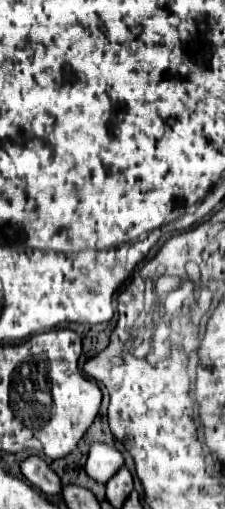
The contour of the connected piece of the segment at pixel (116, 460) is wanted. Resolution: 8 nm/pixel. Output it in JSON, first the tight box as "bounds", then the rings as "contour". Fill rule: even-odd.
{"bounds":[86,442,124,484],"contour":[[[94,442],[90,446],[86,472],[96,482],[102,482],[102,484],[108,482],[122,466],[124,466],[124,458],[116,448],[102,442]]]}

